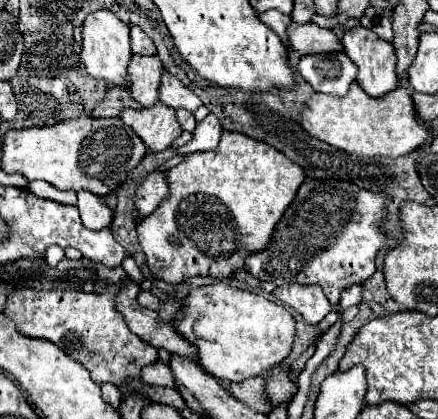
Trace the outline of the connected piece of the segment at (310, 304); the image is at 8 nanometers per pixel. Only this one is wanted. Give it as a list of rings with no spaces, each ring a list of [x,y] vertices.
[[[285,284],[285,286],[277,286],[273,290],[273,296],[285,306],[297,310],[307,324],[319,324],[333,310],[327,296],[317,286]]]

